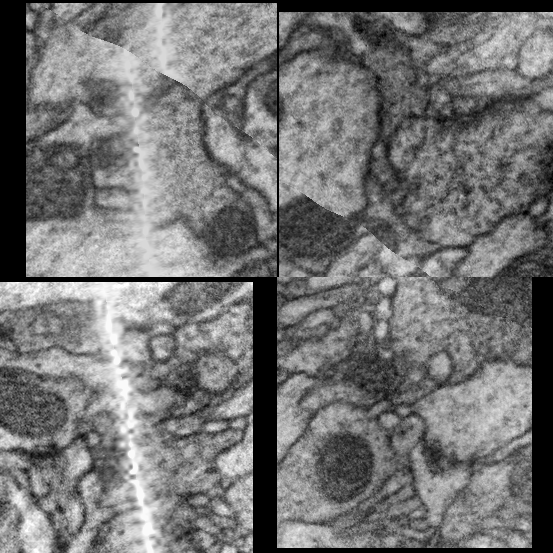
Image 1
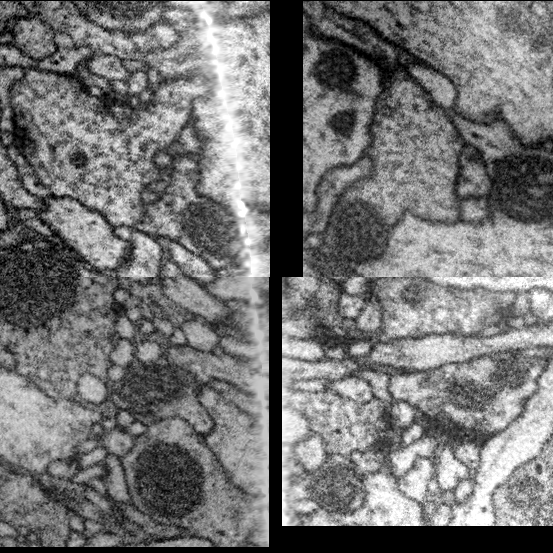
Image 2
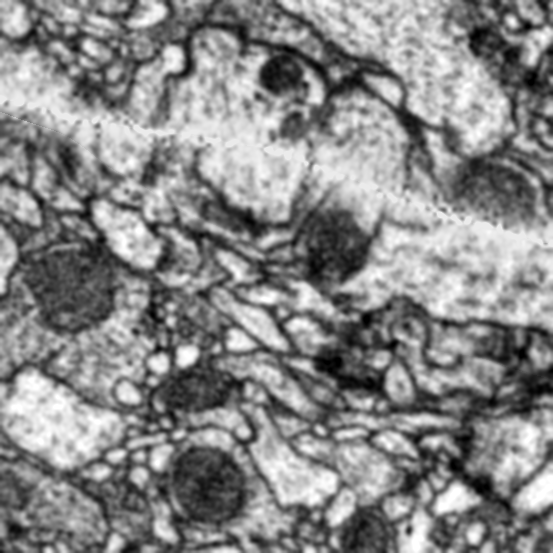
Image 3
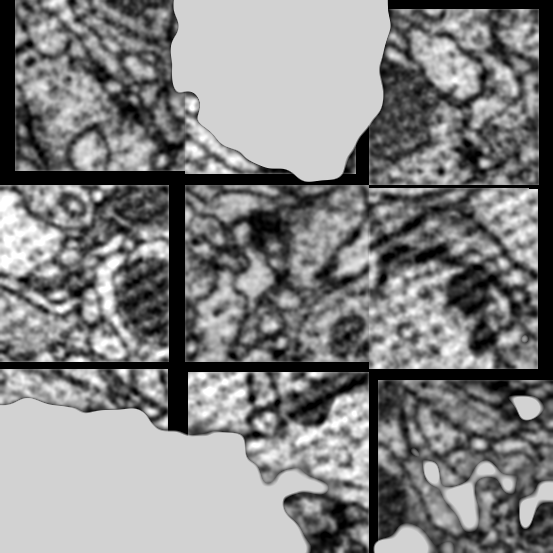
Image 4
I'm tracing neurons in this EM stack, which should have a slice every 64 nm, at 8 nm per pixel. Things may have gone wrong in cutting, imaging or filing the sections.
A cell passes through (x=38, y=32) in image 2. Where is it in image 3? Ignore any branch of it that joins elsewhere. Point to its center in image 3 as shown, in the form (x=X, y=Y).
(x=9, y=16)

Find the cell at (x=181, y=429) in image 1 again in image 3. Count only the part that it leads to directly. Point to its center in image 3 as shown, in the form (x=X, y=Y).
(x=500, y=454)

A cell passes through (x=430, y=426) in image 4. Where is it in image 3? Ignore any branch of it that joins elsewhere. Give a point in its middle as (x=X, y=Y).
(x=290, y=425)

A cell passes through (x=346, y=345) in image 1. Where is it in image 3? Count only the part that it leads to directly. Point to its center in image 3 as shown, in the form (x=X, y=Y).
(x=264, y=367)

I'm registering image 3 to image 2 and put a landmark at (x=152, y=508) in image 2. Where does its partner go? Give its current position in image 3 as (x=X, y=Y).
(x=188, y=513)

